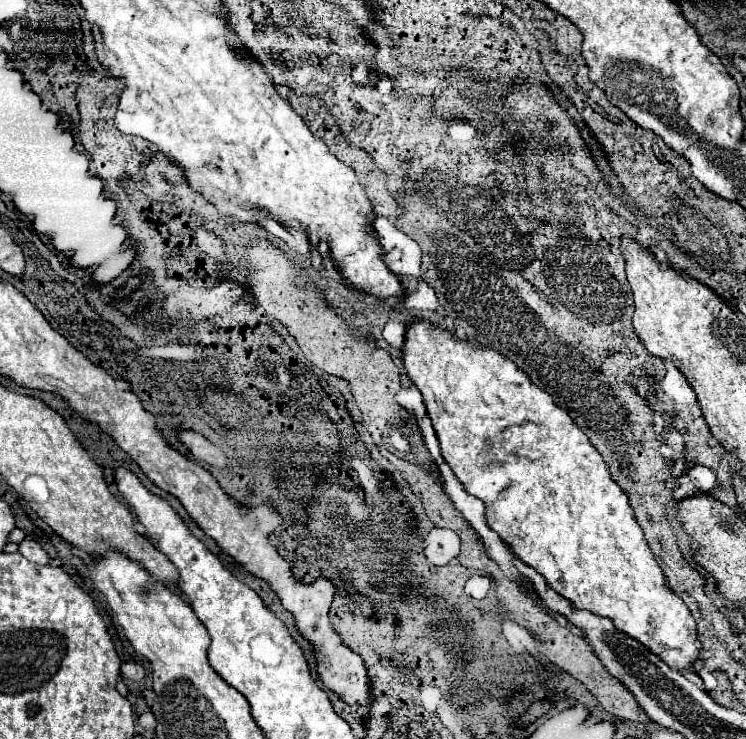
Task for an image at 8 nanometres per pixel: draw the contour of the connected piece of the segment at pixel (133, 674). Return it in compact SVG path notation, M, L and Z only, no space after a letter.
M134 662L122 664L122 678L126 678L126 680L142 680L144 676L146 676L146 672L144 672L142 666L138 666Z

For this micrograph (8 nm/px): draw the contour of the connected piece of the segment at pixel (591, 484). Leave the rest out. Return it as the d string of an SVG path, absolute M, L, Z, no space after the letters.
M414 320L408 330L406 330L406 340L404 340L404 348L402 348L402 360L406 366L406 374L408 378L418 386L418 390L422 392L426 410L432 418L440 448L442 448L442 456L444 460L450 464L450 468L454 470L454 474L458 476L458 480L464 484L466 492L480 498L486 504L486 520L488 526L500 534L500 538L520 538L524 544L510 544L514 554L524 560L528 566L532 566L536 572L540 572L546 578L548 588L556 590L560 596L564 596L566 600L570 600L576 608L584 608L590 610L592 614L598 616L608 616L614 620L614 624L618 626L618 630L626 632L628 636L636 638L638 642L642 642L646 648L650 648L654 654L658 654L666 664L674 666L674 670L684 672L684 670L692 670L694 662L700 660L700 642L698 634L696 634L696 622L688 610L688 606L670 592L670 588L664 584L664 576L660 566L654 560L654 554L642 534L642 528L638 526L636 518L634 518L634 510L628 502L628 496L622 492L622 488L610 478L608 466L602 460L602 456L598 454L598 450L590 444L588 436L574 424L574 420L566 414L566 410L558 408L552 400L550 394L546 394L544 390L540 390L538 386L534 386L530 382L530 376L526 372L522 372L508 356L502 356L500 352L488 348L488 346L472 346L470 342L460 340L454 332L450 332L448 328L436 326L428 320Z

